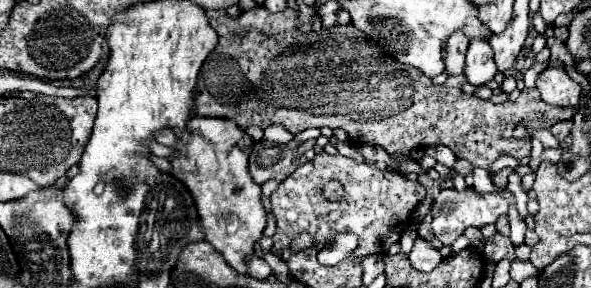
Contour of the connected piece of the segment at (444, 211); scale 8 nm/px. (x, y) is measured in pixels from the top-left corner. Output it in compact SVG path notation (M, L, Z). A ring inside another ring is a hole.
M453 187L451 189L443 189L437 199L433 201L431 205L431 215L433 215L433 235L443 243L443 245L453 245L453 241L457 237L463 235L463 231L467 227L485 227L485 225L495 225L497 219L501 215L507 215L509 213L509 205L511 201L507 197L499 193L477 193L475 189L467 189L467 191L455 191Z

